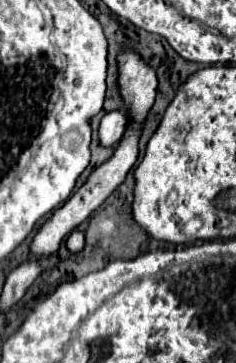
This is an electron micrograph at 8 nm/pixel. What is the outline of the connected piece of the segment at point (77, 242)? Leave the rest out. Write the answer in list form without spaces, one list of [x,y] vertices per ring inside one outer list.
[[[74,230],[68,238],[66,238],[66,248],[74,254],[74,252],[80,252],[84,248],[84,232],[78,232]]]

